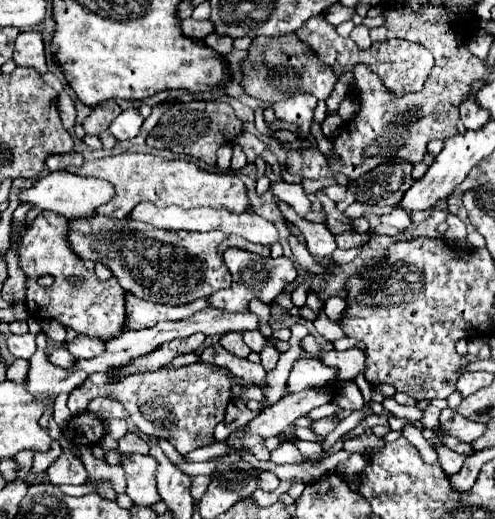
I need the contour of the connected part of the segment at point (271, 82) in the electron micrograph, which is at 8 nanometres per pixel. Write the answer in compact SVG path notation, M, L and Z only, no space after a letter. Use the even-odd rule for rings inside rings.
M291 36L255 38L241 62L241 70L245 92L253 98L263 100L265 104L273 104L279 92L291 96L291 88L295 94L313 94L317 100L327 100L337 82L331 68L327 68L327 64L323 64L307 46L299 46L291 62Z

